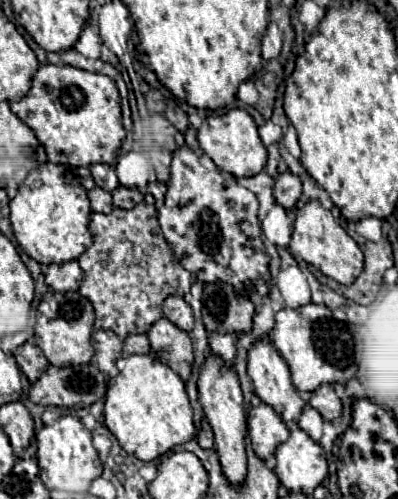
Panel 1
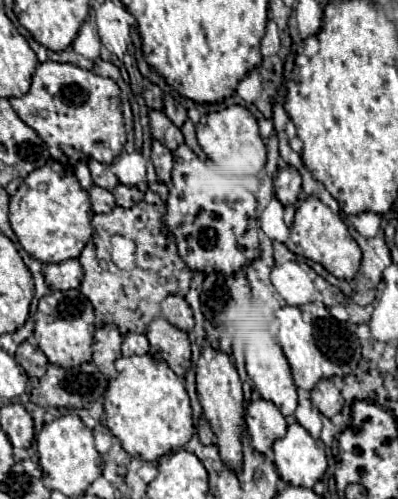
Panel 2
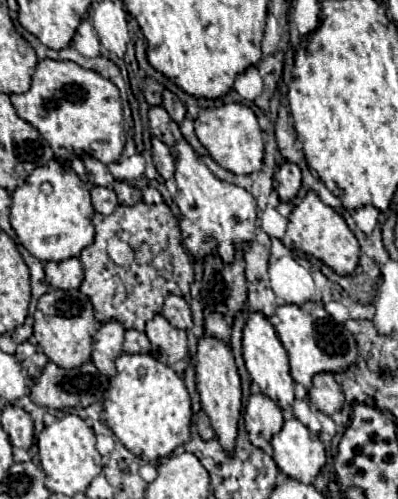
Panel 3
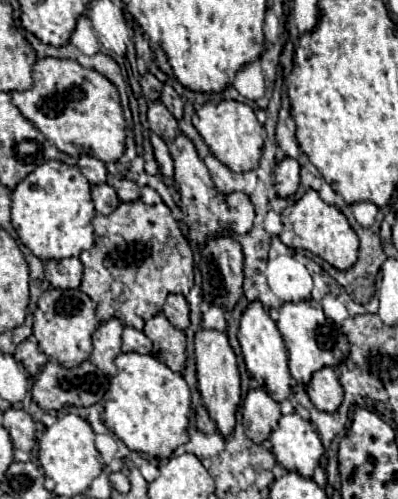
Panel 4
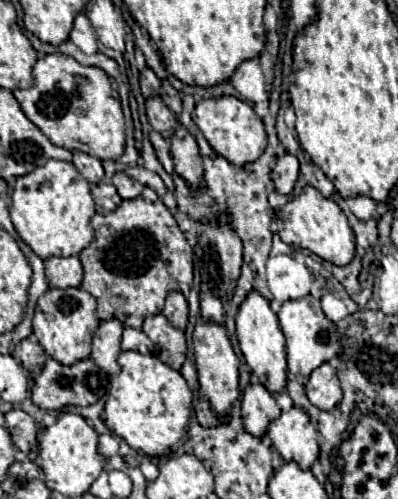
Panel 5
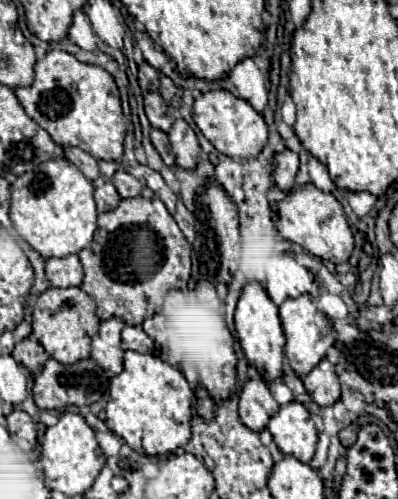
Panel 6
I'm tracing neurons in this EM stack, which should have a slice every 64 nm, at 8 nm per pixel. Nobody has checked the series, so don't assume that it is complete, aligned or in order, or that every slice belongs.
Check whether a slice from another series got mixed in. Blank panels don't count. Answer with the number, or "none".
none

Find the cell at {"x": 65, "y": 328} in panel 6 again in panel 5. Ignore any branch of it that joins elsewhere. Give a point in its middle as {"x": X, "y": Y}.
{"x": 65, "y": 322}

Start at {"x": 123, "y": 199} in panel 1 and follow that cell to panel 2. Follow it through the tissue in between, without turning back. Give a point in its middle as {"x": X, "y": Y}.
{"x": 126, "y": 197}

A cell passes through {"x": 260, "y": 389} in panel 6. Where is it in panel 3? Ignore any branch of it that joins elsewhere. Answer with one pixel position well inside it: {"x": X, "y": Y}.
{"x": 264, "y": 419}

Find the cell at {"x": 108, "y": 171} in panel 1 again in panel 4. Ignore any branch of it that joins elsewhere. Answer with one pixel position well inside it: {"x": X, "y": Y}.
{"x": 95, "y": 170}

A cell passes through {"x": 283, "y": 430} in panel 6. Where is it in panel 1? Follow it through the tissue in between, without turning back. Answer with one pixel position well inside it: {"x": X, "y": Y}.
{"x": 301, "y": 465}

